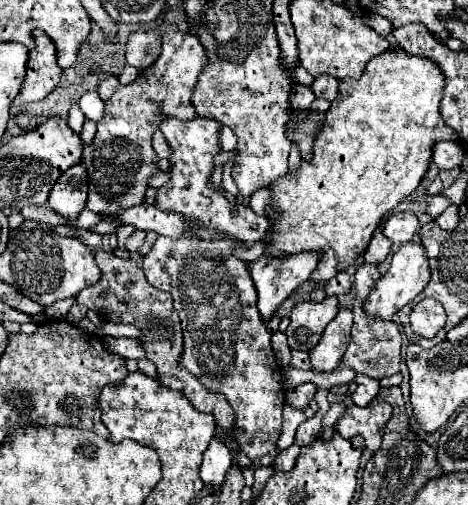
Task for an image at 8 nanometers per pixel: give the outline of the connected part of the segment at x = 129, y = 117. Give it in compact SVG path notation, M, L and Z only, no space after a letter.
M166 31L162 37L162 55L158 61L142 69L138 79L120 85L104 105L104 117L98 121L96 137L84 147L82 163L88 169L88 203L94 213L112 213L116 209L130 209L144 201L146 181L156 173L156 153L152 149L152 135L166 117L190 121L196 117L192 109L192 89L204 69L208 57L204 47L188 31Z

